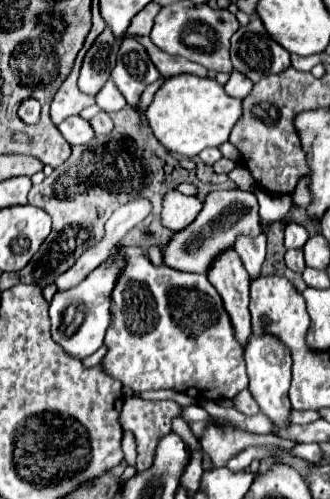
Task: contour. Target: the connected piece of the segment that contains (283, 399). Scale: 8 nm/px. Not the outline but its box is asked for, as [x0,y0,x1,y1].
[245,334,291,430]

